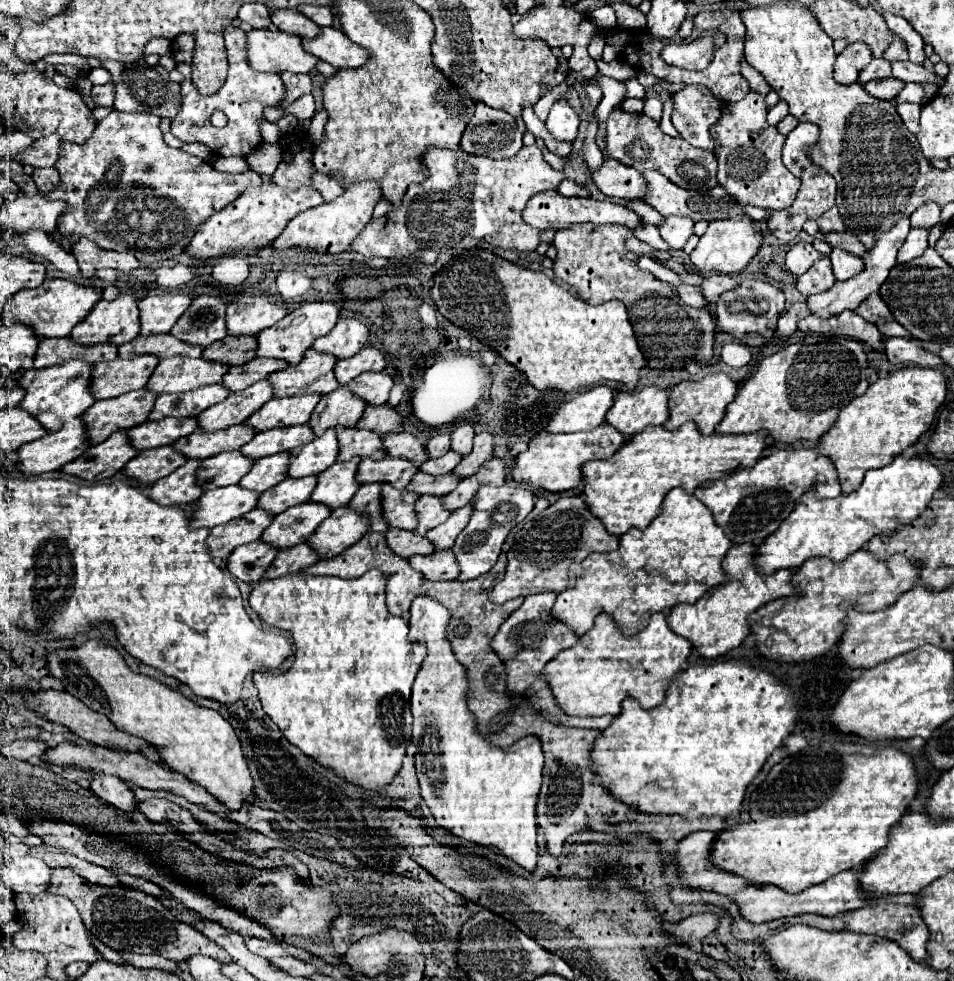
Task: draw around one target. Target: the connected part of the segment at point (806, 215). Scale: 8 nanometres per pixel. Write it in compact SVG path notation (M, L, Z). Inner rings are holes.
M800 122L788 136L786 136L786 144L784 144L784 154L782 154L782 160L784 164L790 168L792 174L796 174L802 182L800 190L798 190L798 196L794 200L794 204L786 210L780 210L780 212L772 212L770 214L770 220L768 220L768 230L782 242L790 242L804 226L806 220L816 220L818 216L822 216L824 212L828 212L828 208L834 206L834 200L836 200L836 182L832 180L832 176L828 172L824 172L820 166L816 166L808 152L816 146L816 140L820 136L820 128L812 122Z

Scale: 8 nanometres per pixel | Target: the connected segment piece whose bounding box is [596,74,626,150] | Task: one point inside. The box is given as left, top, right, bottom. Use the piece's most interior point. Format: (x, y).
(614, 92)

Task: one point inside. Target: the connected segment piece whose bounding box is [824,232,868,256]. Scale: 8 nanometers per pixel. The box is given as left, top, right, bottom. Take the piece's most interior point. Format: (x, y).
(847, 240)

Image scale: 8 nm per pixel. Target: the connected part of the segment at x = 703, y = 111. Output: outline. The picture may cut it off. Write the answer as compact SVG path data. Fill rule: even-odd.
M684 86L672 94L676 106L672 114L672 124L680 136L698 148L708 148L714 152L714 142L708 134L710 126L720 118L720 106L716 98L704 86Z

